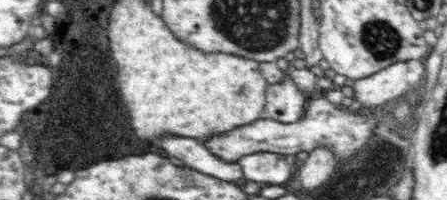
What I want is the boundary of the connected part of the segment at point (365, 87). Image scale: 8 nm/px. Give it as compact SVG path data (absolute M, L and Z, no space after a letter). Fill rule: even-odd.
M410 59L396 61L369 77L354 81L354 101L356 106L375 107L397 99L422 85L426 70L424 60Z

